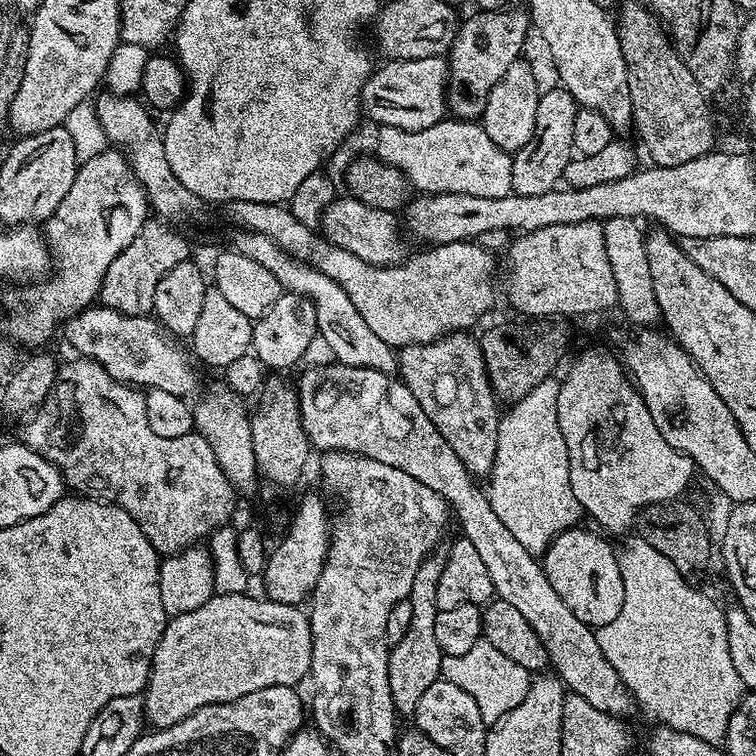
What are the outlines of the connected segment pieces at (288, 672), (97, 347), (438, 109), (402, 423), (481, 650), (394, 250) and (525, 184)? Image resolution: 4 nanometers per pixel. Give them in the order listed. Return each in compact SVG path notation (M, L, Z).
M248 592L212 594L198 610L186 610L169 619L152 659L148 686L142 693L144 715L153 729L169 728L202 706L234 702L246 694L254 694L254 690L266 690L266 686L291 688L311 673L312 631L307 611L294 604L252 595Z
M93 306L71 316L63 325L62 336L63 332L69 346L76 351L73 353L85 360L98 362L98 366L102 366L106 374L118 382L141 390L167 390L169 394L185 398L191 397L196 388L196 372L192 369L189 353L184 353L176 345L179 343L151 315L127 316L113 308Z
M435 56L434 58L414 58L413 60L388 60L384 65L377 67L372 75L368 77L366 83L360 91L360 106L365 117L368 116L372 120L376 120L377 125L385 124L386 126L394 126L398 130L406 130L413 132L414 130L426 130L426 126L434 126L440 120L445 119L446 105L444 103L444 87L448 84L448 61L444 56Z
M335 362L328 365L316 367L305 367L304 373L300 376L298 383L298 395L300 397L300 417L302 426L308 435L309 445L313 449L320 448L321 453L325 452L356 452L366 458L374 458L374 462L382 462L386 466L394 466L398 470L406 470L410 478L418 478L422 486L430 486L438 495L444 497L444 503L454 513L454 520L460 523L463 539L474 545L474 550L486 562L486 571L490 574L492 591L499 599L510 602L530 622L534 634L542 638L542 646L546 646L546 654L553 673L563 682L565 689L571 695L581 696L590 706L594 706L599 712L606 712L610 716L620 716L628 707L633 707L632 691L625 686L622 678L618 678L618 670L606 662L602 654L602 648L598 646L598 640L594 629L582 618L576 617L574 610L558 598L554 586L550 586L550 578L546 578L544 565L537 557L532 555L506 526L494 514L487 495L482 491L477 481L466 470L462 458L454 454L450 442L438 434L434 422L426 418L426 410L418 406L418 398L414 398L411 390L404 385L403 380L395 375L359 368L358 366L346 366Z
M483 638L474 646L470 646L466 654L441 655L440 675L443 679L454 682L454 686L462 686L462 690L466 690L470 698L474 698L485 725L488 726L491 726L499 716L506 715L509 707L522 702L524 691L530 683L530 674L525 668L518 666L518 662L510 662L506 654L494 650L494 646L490 646L490 642Z
M351 198L333 200L330 206L324 208L318 228L324 239L334 246L342 246L342 250L350 250L350 254L358 254L358 258L362 258L364 262L399 264L405 259L406 251L404 252L404 244L400 241L402 228L397 215L381 208L366 206L366 202Z
M562 86L541 91L538 118L534 118L534 134L530 142L512 156L512 192L517 196L533 196L553 191L561 181L564 167L574 159L572 135L578 111L576 100Z

